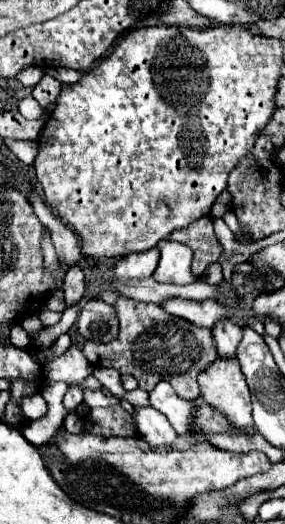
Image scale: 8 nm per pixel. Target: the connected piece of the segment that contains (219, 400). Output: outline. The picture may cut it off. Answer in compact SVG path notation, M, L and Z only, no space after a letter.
M218 359L208 371L200 373L198 383L202 399L222 413L232 427L248 433L254 431L250 391L236 359Z

